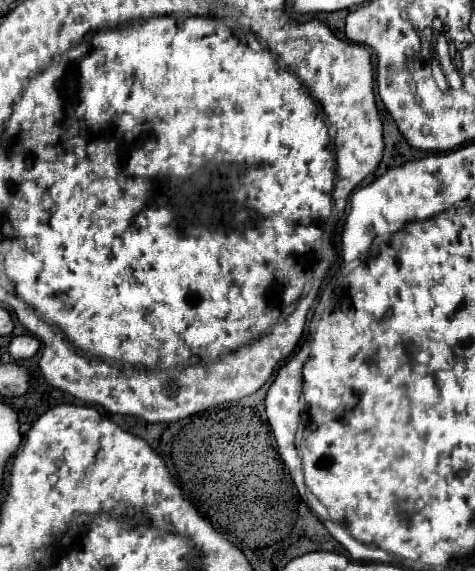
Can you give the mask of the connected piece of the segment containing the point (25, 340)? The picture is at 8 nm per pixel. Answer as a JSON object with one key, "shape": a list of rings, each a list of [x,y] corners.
{"shape":[[[20,335],[20,337],[14,337],[12,343],[10,343],[10,355],[14,359],[28,359],[32,355],[36,355],[36,351],[40,349],[40,341],[32,335]]]}

